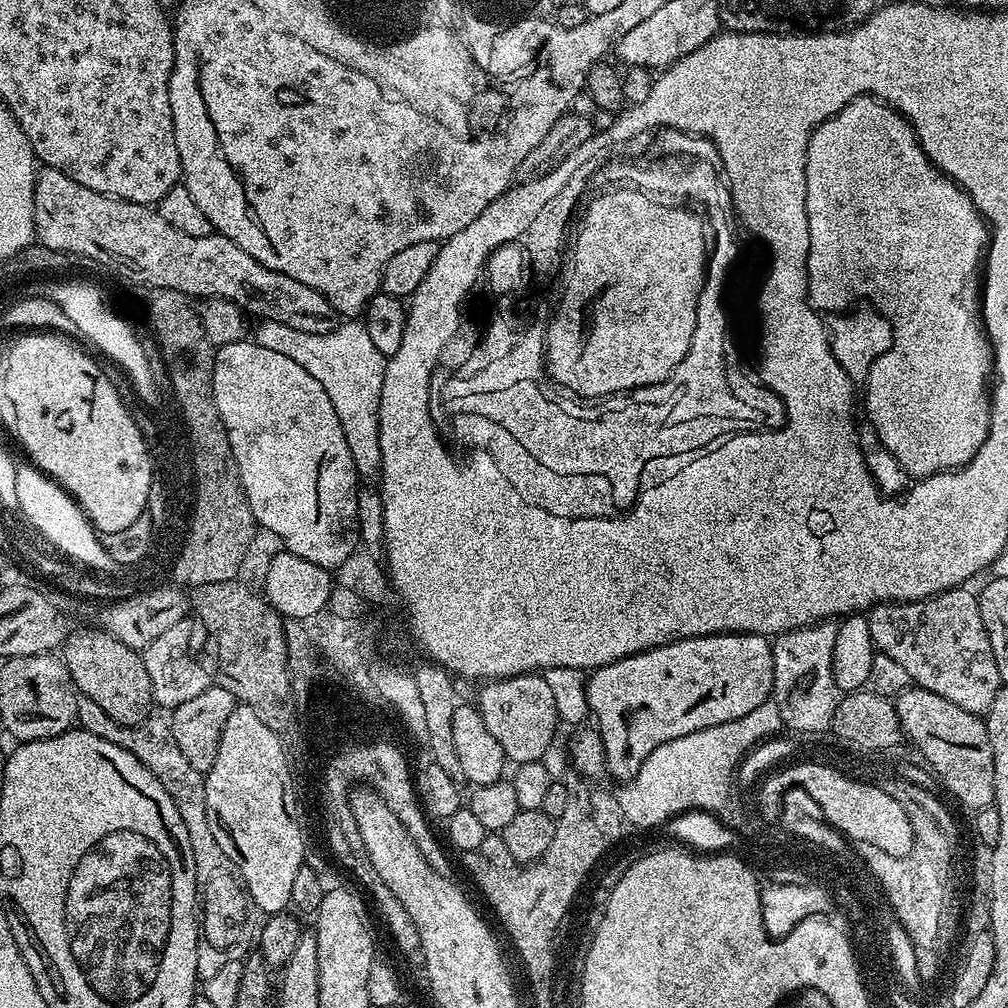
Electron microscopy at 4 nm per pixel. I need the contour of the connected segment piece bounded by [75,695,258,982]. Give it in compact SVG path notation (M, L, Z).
M77 695L75 723L83 731L98 738L106 738L106 742L114 742L114 746L130 750L130 754L134 754L134 758L138 758L138 762L142 762L142 766L149 768L154 778L166 786L166 794L174 798L174 806L178 806L178 814L182 814L182 822L186 822L186 834L190 834L190 850L194 850L196 895L198 912L202 917L200 925L204 943L198 948L197 977L205 982L212 979L227 963L243 961L253 951L258 936L257 907L246 890L238 866L234 866L234 862L230 862L230 858L222 851L222 846L218 846L210 831L210 822L206 822L205 773L190 766L190 761L182 755L182 749L178 742L174 742L174 734L165 721L163 724L160 720L149 718L143 724L114 722L114 718L110 718L110 714L106 714L98 702Z

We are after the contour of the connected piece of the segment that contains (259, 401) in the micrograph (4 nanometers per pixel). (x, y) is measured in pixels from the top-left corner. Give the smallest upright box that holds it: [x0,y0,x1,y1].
[212,338,360,570]

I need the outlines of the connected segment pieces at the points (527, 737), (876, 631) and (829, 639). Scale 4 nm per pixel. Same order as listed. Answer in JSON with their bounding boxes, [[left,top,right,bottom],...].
[[474,675,558,765],[866,586,1002,714],[773,621,840,734]]

